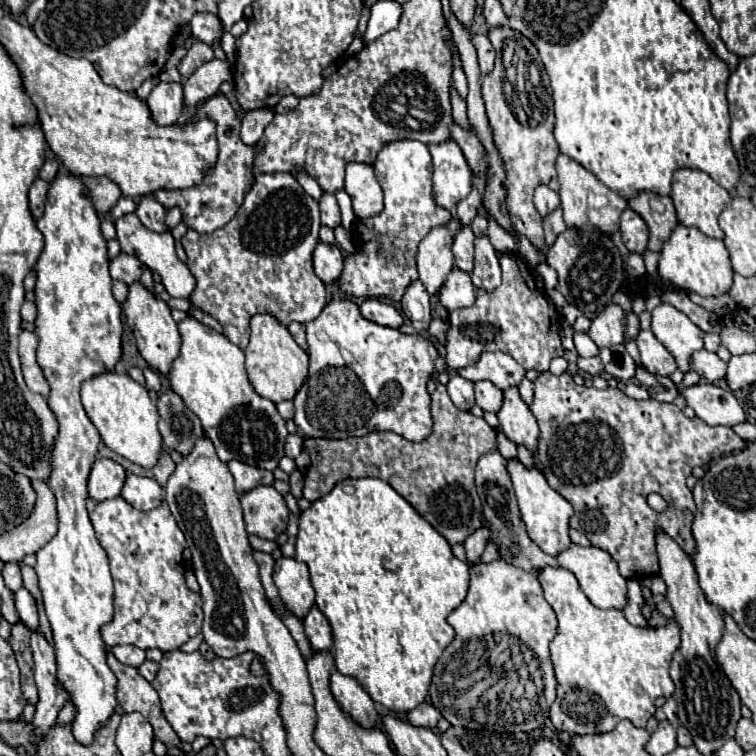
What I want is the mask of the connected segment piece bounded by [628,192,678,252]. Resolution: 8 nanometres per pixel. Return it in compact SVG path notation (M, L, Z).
M638 192L634 198L628 200L628 208L638 212L648 224L648 230L650 230L648 250L660 252L662 244L668 240L670 232L678 224L672 198L656 196L654 192Z

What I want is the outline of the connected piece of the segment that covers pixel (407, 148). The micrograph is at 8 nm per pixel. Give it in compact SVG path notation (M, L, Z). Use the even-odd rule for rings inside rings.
M396 140L386 144L374 162L376 168L376 178L384 190L384 210L366 220L356 220L354 224L354 244L356 252L348 254L344 258L344 270L340 274L338 290L350 298L390 298L394 302L400 302L408 286L418 280L418 270L416 270L416 252L418 244L422 238L432 230L442 224L448 224L454 216L450 210L442 208L434 200L434 190L432 190L432 160L428 146L418 142L418 140Z

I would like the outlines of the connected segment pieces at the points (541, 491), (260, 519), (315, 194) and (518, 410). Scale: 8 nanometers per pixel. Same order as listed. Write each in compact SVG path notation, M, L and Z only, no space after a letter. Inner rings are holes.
M510 458L508 464L506 464L506 470L510 472L510 478L512 478L512 484L514 484L514 490L516 490L516 498L518 498L518 506L520 506L520 514L522 514L522 520L526 524L528 536L546 554L556 556L560 550L564 550L570 544L568 520L574 514L572 504L548 486L548 482L546 482L546 478L542 476L540 470L526 468L518 458Z
M256 486L240 496L244 510L246 530L264 540L274 540L278 534L286 532L288 526L288 506L272 486Z
M294 168L294 174L296 174L298 184L302 184L302 188L304 188L314 200L318 200L318 198L322 196L322 188L318 186L318 182L316 182L314 178L306 176L306 172L302 172L302 168Z
M508 388L504 390L504 404L498 412L500 428L502 432L514 442L514 444L524 444L532 452L536 452L538 444L538 424L534 420L534 414L530 412L528 404L522 400L518 388Z

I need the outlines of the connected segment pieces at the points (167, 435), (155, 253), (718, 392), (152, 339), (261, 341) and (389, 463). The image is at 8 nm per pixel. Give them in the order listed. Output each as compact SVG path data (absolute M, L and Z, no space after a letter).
M172 390L160 394L156 408L160 414L158 426L164 446L180 452L182 456L188 456L196 438L204 432L198 416L194 416L194 412L186 408L184 400Z
M126 214L116 220L116 236L120 240L122 252L132 254L132 250L134 250L134 254L138 256L138 260L142 260L142 264L146 264L150 270L158 272L166 292L172 298L188 298L192 294L196 288L196 280L194 280L192 272L188 270L188 266L178 258L176 250L174 250L174 238L170 232L162 232L162 234L150 232L142 226L142 222L138 220L136 214Z
M696 384L682 388L686 404L710 426L732 426L744 422L744 410L726 388L714 384Z
M134 282L128 286L128 298L122 304L122 312L126 316L128 326L132 326L138 350L142 358L162 374L168 374L170 362L178 356L180 350L180 334L176 328L176 322L170 316L170 308L164 300L160 300L152 290L144 288L140 282Z
M256 314L250 322L250 344L244 350L246 370L254 390L272 400L292 400L308 376L308 354L294 342L288 328L270 314Z
M442 384L432 392L432 420L434 432L420 444L408 442L394 432L370 432L362 438L344 440L304 438L302 448L310 456L310 468L304 476L304 498L314 502L346 478L380 478L430 522L450 546L462 544L466 536L482 526L482 504L474 486L474 468L486 452L494 452L496 430L484 418L460 412Z

